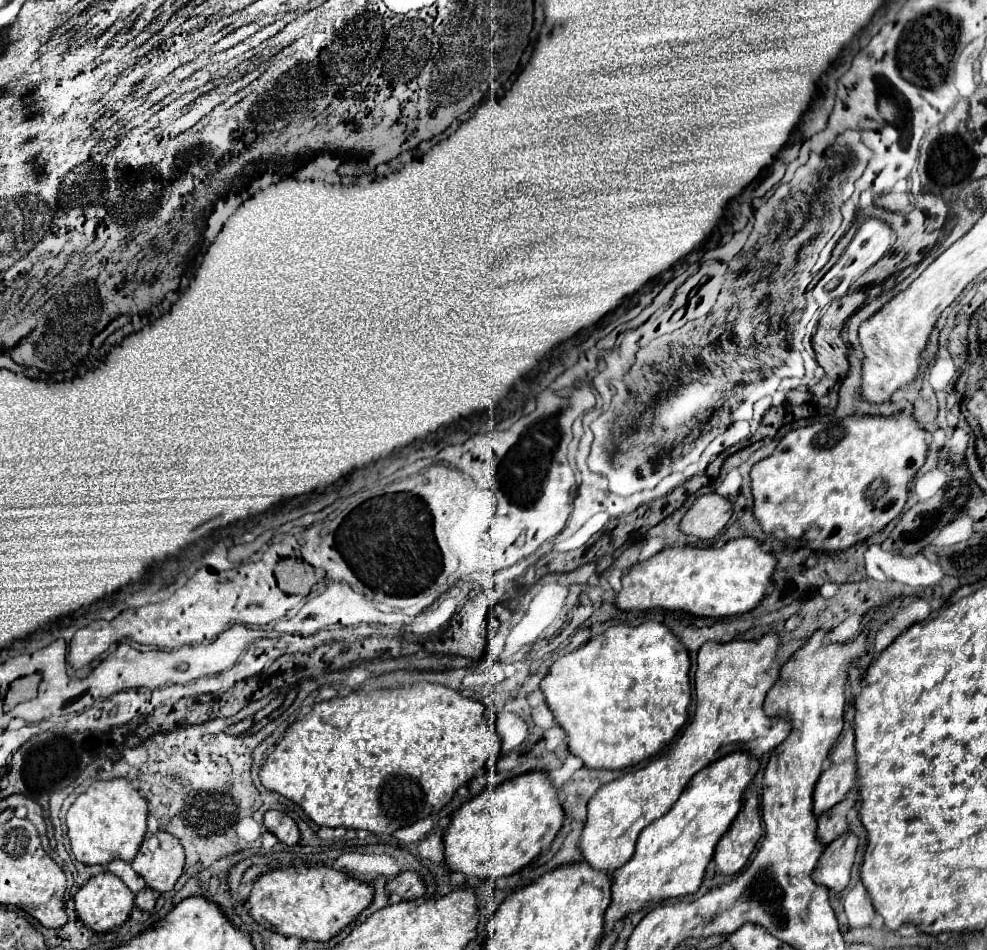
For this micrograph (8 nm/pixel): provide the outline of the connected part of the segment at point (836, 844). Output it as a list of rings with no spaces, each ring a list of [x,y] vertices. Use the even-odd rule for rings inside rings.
[[[846,831],[838,839],[834,839],[826,847],[818,863],[818,869],[814,871],[814,879],[836,893],[846,889],[850,881],[850,869],[856,857],[856,847],[858,847],[858,837],[852,831]]]

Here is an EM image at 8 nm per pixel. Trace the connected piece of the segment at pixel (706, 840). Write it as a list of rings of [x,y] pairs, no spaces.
[[[734,751],[690,779],[674,807],[640,833],[628,865],[612,875],[612,903],[606,911],[606,933],[614,929],[616,919],[640,911],[646,901],[662,901],[698,891],[704,871],[714,857],[714,849],[736,819],[742,807],[742,793],[758,769],[760,759],[756,755],[750,751]]]

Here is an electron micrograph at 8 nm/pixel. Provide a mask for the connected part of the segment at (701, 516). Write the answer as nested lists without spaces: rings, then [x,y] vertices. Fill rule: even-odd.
[[[718,493],[700,495],[694,505],[684,513],[680,531],[698,539],[716,537],[732,515],[732,503]]]

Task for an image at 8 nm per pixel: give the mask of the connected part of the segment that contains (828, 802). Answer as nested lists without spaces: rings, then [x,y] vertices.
[[[846,759],[844,763],[832,763],[818,779],[814,791],[814,813],[820,815],[832,805],[840,803],[848,789],[856,783],[856,763]]]

